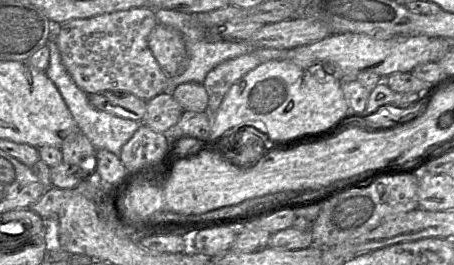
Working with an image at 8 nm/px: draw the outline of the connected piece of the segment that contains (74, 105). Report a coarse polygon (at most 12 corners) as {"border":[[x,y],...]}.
{"border":[[50,31],[45,73],[80,131],[119,157],[141,122],[94,108],[64,67]]}

